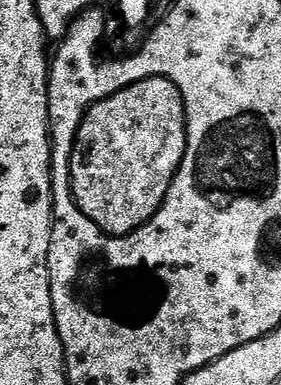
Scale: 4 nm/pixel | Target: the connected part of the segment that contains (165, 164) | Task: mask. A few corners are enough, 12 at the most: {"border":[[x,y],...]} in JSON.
{"border":[[150,76],[96,102],[73,143],[77,207],[110,237],[161,209],[185,102]]}

